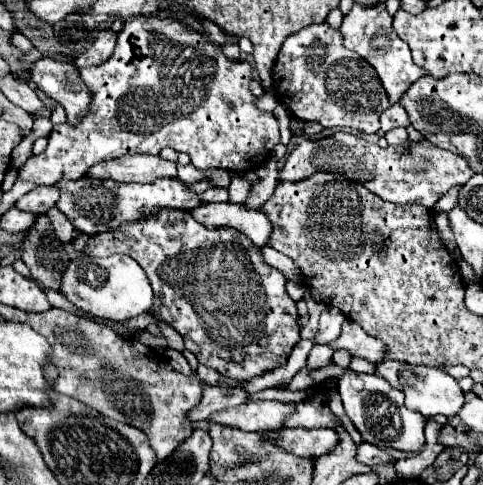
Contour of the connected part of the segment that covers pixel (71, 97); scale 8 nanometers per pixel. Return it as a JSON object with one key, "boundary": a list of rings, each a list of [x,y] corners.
{"boundary":[[[41,58],[31,66],[29,76],[41,92],[45,92],[65,108],[69,122],[77,122],[81,114],[87,114],[91,96],[83,80],[79,78],[75,64]]]}

